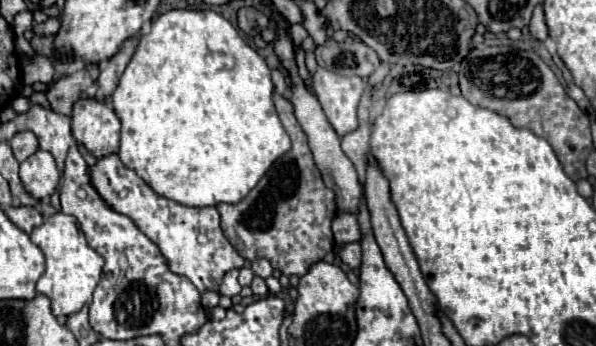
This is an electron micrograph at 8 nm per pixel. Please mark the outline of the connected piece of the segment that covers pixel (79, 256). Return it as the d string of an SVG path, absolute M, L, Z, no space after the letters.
M63 212L49 216L39 228L31 232L29 238L45 254L45 272L37 280L37 292L45 294L51 300L51 312L55 316L69 316L73 312L79 312L87 302L91 302L93 290L99 284L103 258L87 244L75 218Z

